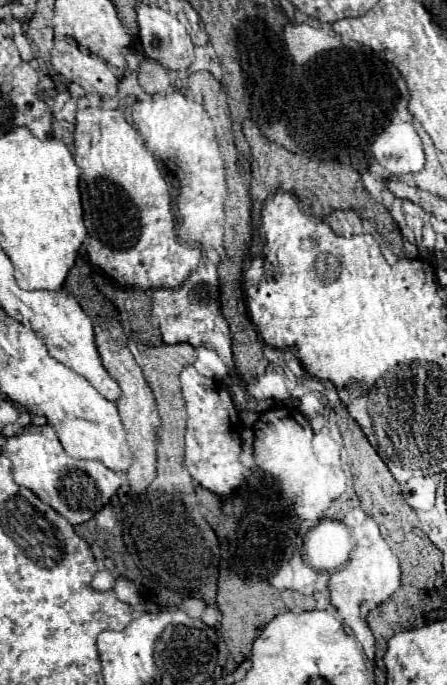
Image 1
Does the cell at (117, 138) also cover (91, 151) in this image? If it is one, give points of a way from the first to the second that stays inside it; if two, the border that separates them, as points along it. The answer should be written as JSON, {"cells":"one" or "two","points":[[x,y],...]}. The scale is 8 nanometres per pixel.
{"cells":"one","points":[[104,142]]}

